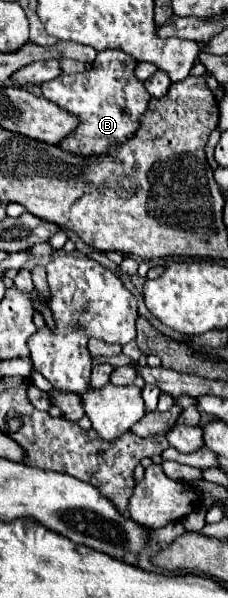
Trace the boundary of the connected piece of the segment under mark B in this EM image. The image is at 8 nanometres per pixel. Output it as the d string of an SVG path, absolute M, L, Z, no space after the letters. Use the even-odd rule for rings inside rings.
M99 52L87 74L61 74L41 86L45 100L79 118L79 126L57 144L61 150L75 156L105 156L137 132L151 96L147 96L143 82L135 78L135 64L135 58L123 52Z

